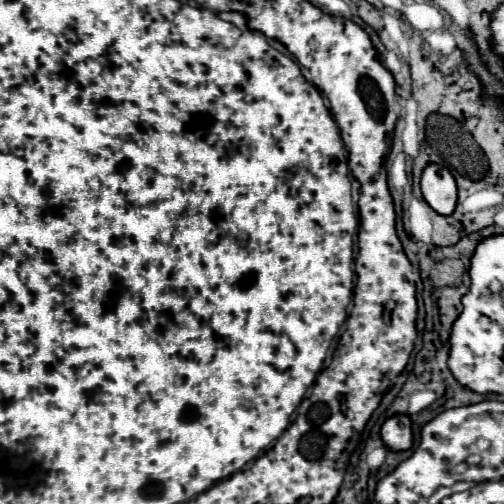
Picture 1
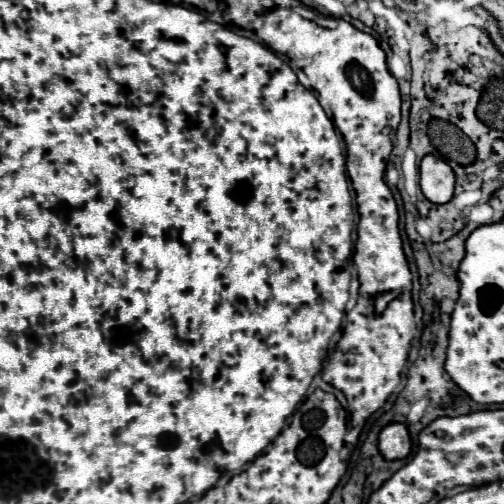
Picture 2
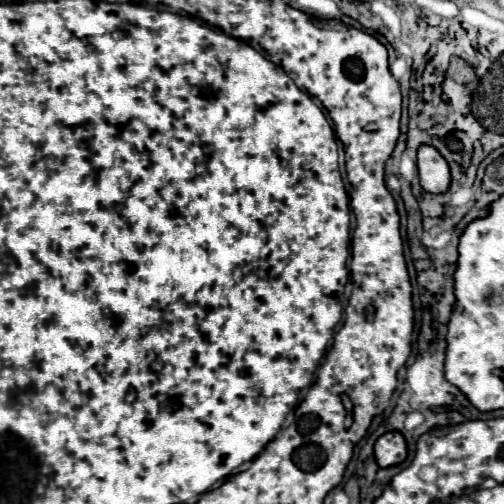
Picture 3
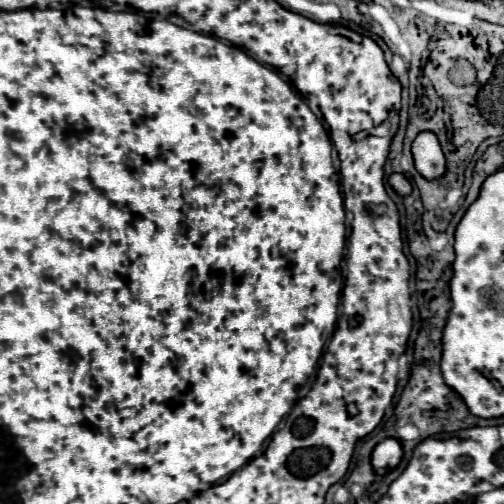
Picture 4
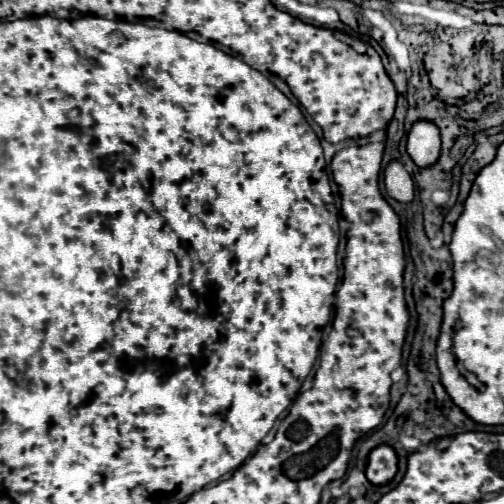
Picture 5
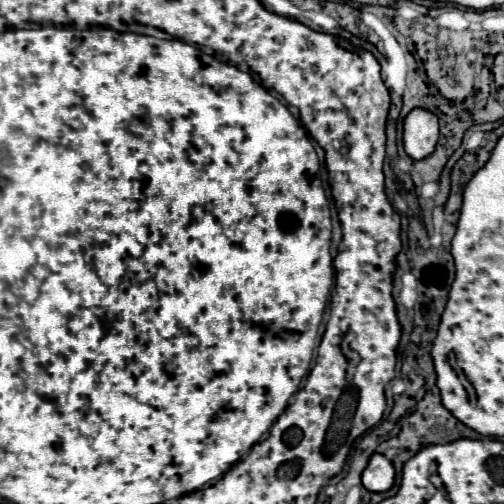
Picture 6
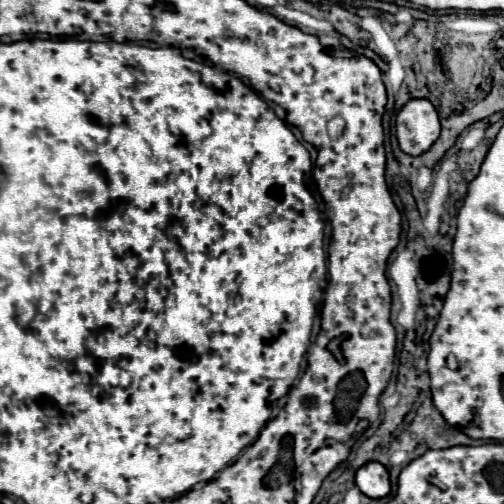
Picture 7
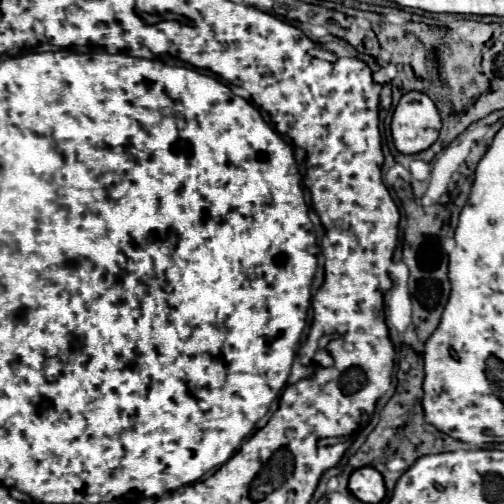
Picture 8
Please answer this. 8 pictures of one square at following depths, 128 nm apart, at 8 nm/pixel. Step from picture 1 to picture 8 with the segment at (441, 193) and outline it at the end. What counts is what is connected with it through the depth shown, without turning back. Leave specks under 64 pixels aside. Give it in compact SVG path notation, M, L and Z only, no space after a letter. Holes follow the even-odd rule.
M422 92L402 96L392 118L394 146L402 154L418 154L438 140L440 114L434 102Z

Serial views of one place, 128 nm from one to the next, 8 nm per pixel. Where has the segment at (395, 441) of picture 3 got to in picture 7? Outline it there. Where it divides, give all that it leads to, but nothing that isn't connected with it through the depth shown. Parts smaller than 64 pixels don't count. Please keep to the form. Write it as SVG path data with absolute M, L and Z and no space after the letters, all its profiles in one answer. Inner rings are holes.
M368 462L356 472L356 486L370 498L384 498L390 492L390 474L384 464Z

